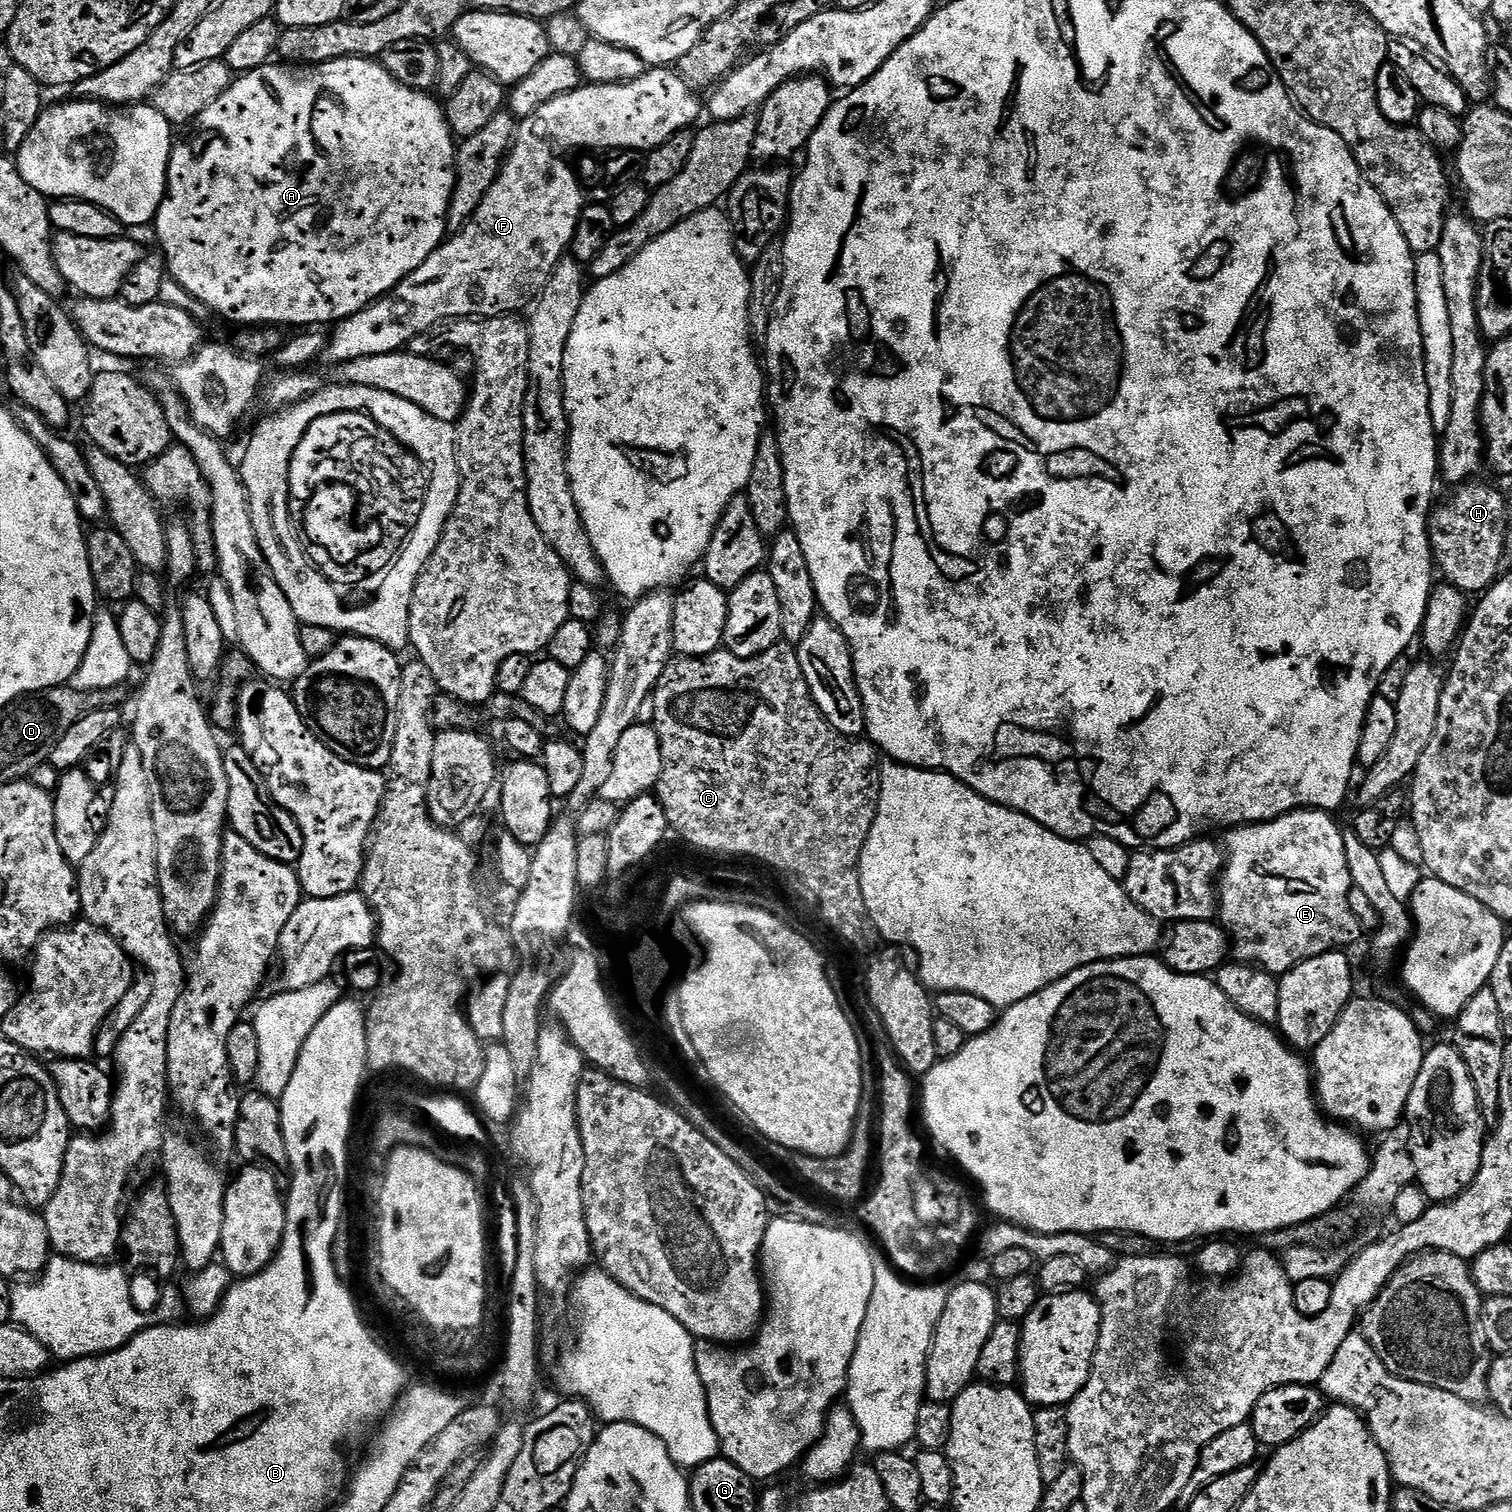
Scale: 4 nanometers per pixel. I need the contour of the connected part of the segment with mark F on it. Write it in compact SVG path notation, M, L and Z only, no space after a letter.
M652 66L638 78L634 78L625 84L590 84L585 83L579 88L575 88L570 94L562 94L558 98L554 98L550 102L546 102L542 106L538 106L538 110L534 110L534 114L523 117L519 121L516 129L516 139L504 161L500 165L500 172L496 176L494 186L490 186L490 190L486 194L486 198L482 198L482 206L478 206L478 210L473 214L472 221L459 229L453 238L445 239L440 247L430 254L430 258L426 258L426 262L422 262L422 266L418 266L418 270L414 270L402 282L398 282L398 286L394 286L394 290L389 292L387 296L382 296L375 300L373 304L368 304L362 310L358 310L358 314L354 314L350 318L340 321L331 329L328 336L328 345L324 348L322 357L323 363L328 363L329 366L337 364L345 364L346 362L354 362L358 358L374 358L378 354L390 354L391 352L399 352L407 349L408 343L418 334L430 332L437 324L442 324L446 320L459 320L461 318L483 318L486 316L503 316L505 314L516 314L521 310L523 304L531 305L533 301L540 295L540 291L546 286L546 282L552 277L552 271L558 266L558 262L565 259L566 253L572 247L572 239L574 238L574 230L578 226L578 218L580 217L581 208L585 207L586 199L580 193L580 184L576 181L576 176L572 173L572 168L564 159L571 154L575 148L600 148L599 150L607 150L609 148L634 148L637 150L651 150L657 148L662 142L666 142L666 138L670 138L676 132L682 132L691 129L692 123L699 118L700 112L702 116L702 100L699 100L697 89L691 84L687 84L684 77L679 71L673 70L668 66Z

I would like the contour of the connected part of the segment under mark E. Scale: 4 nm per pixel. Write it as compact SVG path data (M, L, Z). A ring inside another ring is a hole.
M1301 810L1299 812L1288 812L1285 816L1278 817L1277 820L1265 820L1262 824L1236 826L1225 835L1229 836L1225 840L1222 840L1222 847L1226 853L1226 863L1224 871L1220 873L1220 882L1218 885L1218 916L1230 933L1232 943L1230 948L1231 955L1239 963L1255 964L1256 967L1265 968L1267 972L1279 978L1294 966L1298 966L1310 958L1318 958L1318 954L1348 950L1351 949L1351 944L1359 942L1360 936L1362 936L1362 929L1358 918L1354 916L1354 911L1351 909L1354 868L1350 860L1348 864L1348 848L1344 845L1344 836L1340 833L1339 826L1332 819L1333 817L1326 812Z

